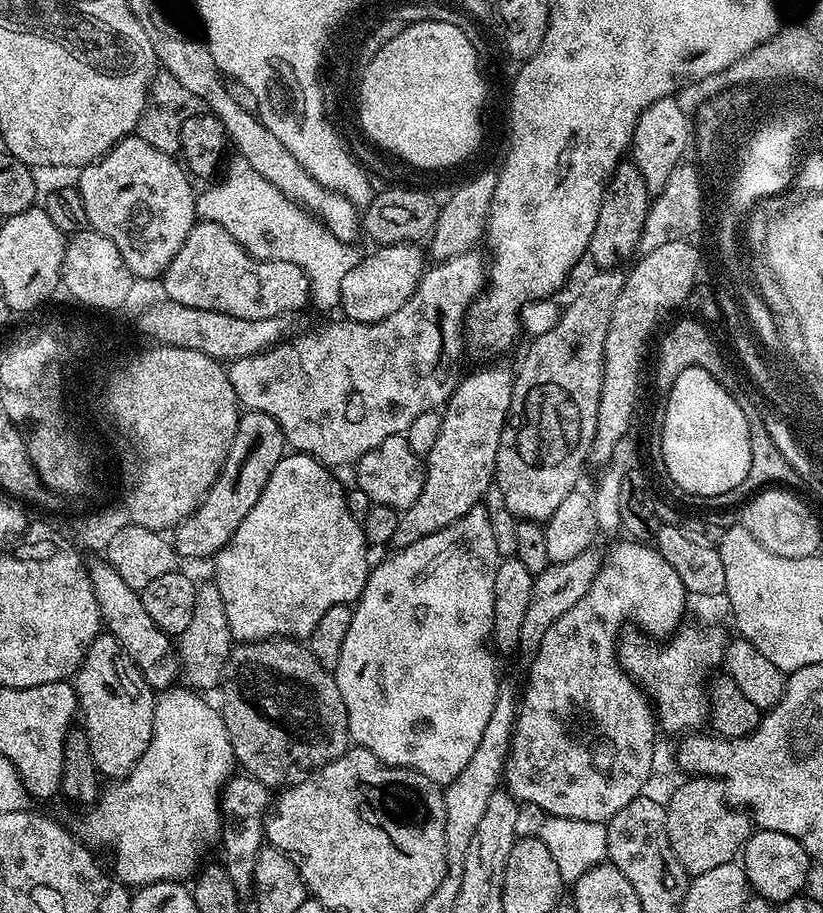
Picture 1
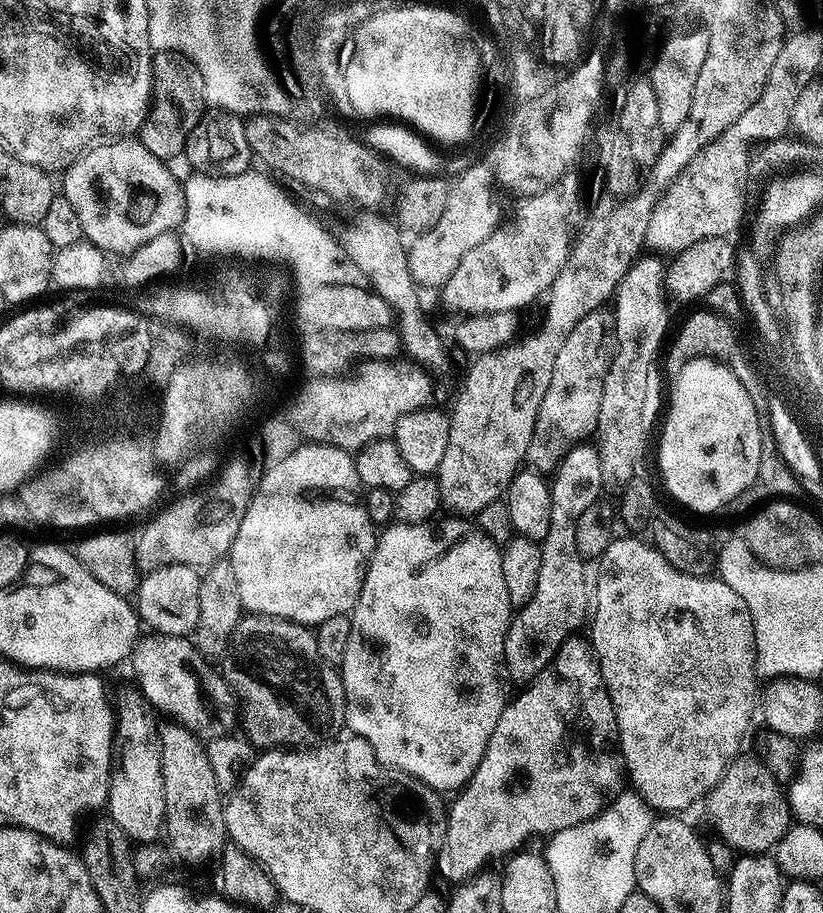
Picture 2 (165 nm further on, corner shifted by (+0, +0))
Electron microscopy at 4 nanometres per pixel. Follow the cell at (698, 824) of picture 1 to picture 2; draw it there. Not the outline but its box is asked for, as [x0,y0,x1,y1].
[702,754,790,854]

